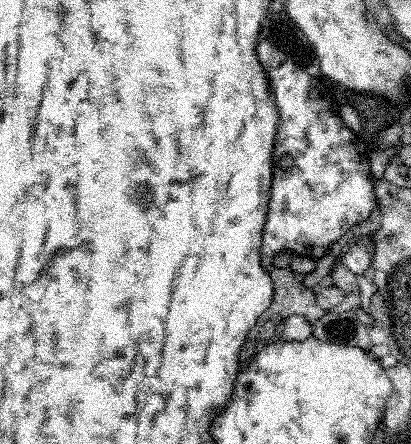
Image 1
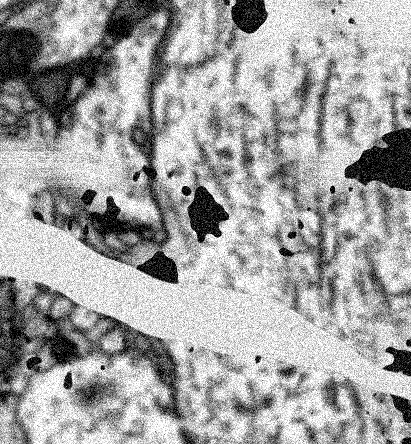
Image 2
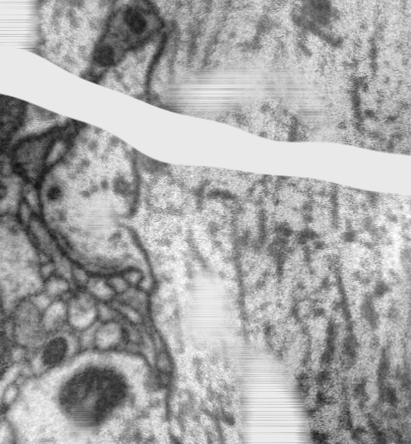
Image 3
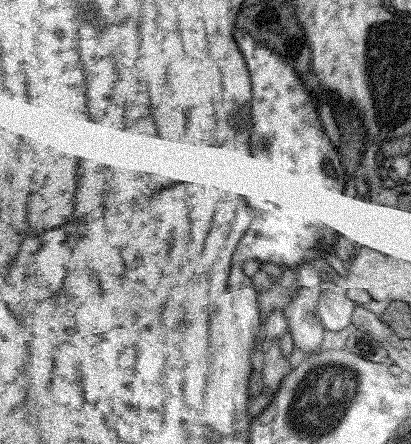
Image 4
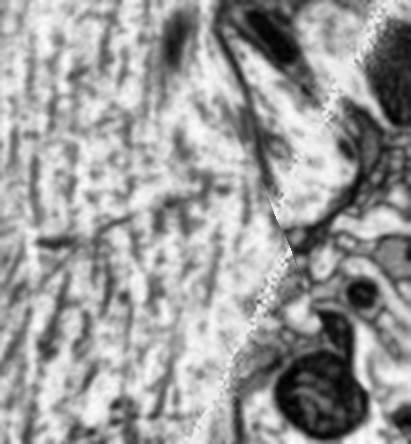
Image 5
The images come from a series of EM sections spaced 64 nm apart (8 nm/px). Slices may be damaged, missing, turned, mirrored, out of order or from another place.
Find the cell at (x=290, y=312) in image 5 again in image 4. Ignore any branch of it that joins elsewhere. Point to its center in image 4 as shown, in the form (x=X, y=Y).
(x=307, y=332)

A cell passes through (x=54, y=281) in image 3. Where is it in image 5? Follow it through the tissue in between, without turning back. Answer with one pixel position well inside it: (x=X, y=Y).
(x=343, y=241)

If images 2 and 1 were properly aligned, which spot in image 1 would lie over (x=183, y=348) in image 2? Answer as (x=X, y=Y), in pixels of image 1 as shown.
(x=228, y=330)

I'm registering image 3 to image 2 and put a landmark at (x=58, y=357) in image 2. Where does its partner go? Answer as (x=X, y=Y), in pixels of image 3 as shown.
(x=54, y=362)

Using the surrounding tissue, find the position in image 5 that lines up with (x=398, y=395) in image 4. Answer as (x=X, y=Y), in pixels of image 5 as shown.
(x=387, y=377)

